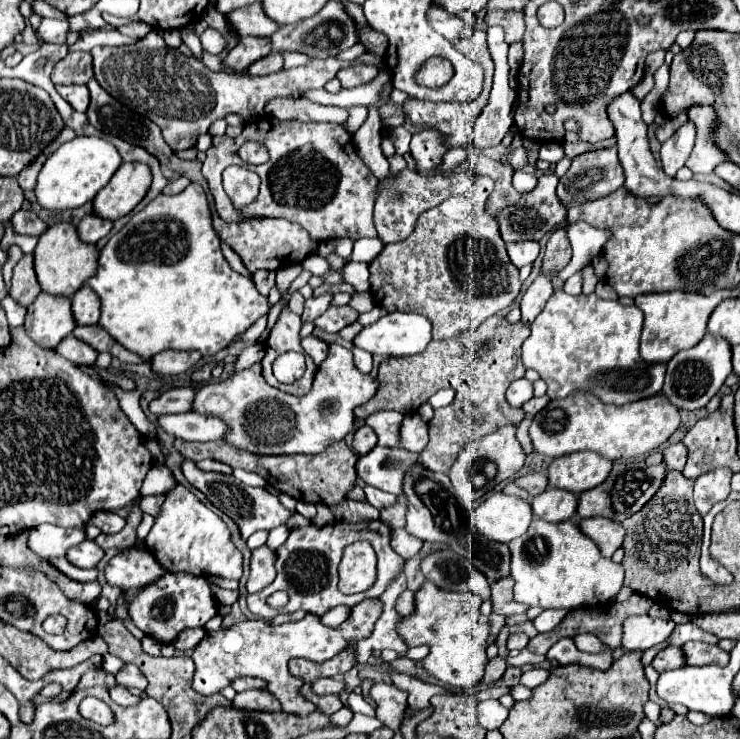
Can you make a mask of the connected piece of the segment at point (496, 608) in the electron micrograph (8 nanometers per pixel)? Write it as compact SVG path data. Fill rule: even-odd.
M505 577L505 579L497 579L493 581L499 587L491 589L491 603L493 603L493 613L501 613L505 617L515 615L515 613L525 613L527 607L523 607L521 603L513 601L513 579Z

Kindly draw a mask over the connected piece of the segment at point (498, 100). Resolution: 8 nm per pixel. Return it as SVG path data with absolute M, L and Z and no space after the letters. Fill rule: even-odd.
M489 27L487 29L487 45L489 45L491 57L495 61L495 79L493 79L493 89L491 89L491 95L489 95L489 103L483 107L483 111L479 113L479 117L475 121L475 131L473 131L473 141L471 141L475 149L493 147L493 145L502 142L508 129L513 125L515 105L517 105L517 91L507 81L507 73L509 73L507 47L509 45L503 39L503 29L501 27Z

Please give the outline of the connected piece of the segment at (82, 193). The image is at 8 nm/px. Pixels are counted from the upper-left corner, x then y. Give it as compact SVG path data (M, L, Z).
M75 137L69 143L63 143L55 153L47 157L43 163L37 185L35 185L35 197L37 203L47 211L67 211L77 209L91 201L99 189L103 189L113 173L119 169L121 157L117 149L99 137Z

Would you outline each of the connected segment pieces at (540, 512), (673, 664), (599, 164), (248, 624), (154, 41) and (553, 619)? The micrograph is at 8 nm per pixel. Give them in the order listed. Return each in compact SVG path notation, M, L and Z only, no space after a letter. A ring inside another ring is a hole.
M547 489L533 499L531 507L535 517L549 523L561 523L575 517L577 495L561 489Z
M667 647L667 649L663 649L663 651L659 651L655 655L655 659L653 659L651 665L659 673L667 671L667 669L679 669L679 667L685 665L685 657L683 657L683 653L681 653L679 647Z
M613 145L613 147L605 147L605 149L593 149L593 151L573 157L569 171L559 179L557 197L563 201L565 207L571 207L577 203L587 203L587 201L607 197L609 193L623 187L623 183L625 183L625 175L623 175L623 167L617 159L617 147Z
M365 599L351 609L349 617L339 627L325 627L319 621L319 617L305 615L305 619L297 623L271 625L265 623L263 619L249 619L235 623L229 629L207 631L207 635L191 655L195 661L193 689L201 695L213 695L241 677L259 677L269 683L269 691L281 701L285 713L309 715L317 711L317 707L313 707L313 703L299 695L297 687L303 683L289 675L287 669L289 661L295 657L305 657L311 661L327 661L335 657L339 651L343 651L351 641L367 639L373 633L373 623L377 623L379 617L381 617L381 601ZM239 671L249 671L251 675Z
M149 31L143 39L129 47L95 47L93 69L99 85L115 99L129 103L129 109L145 113L159 125L163 139L173 151L191 149L199 135L205 135L213 121L225 119L229 113L239 113L253 123L263 117L263 107L275 97L301 97L309 89L323 89L341 67L349 63L329 59L309 59L307 65L283 69L265 77L215 73L195 57L183 57L179 49L171 49L163 41L163 31Z
M547 609L547 611L543 611L541 615L537 615L533 619L533 625L539 633L545 633L545 631L551 631L565 615L567 615L567 611L549 611Z

